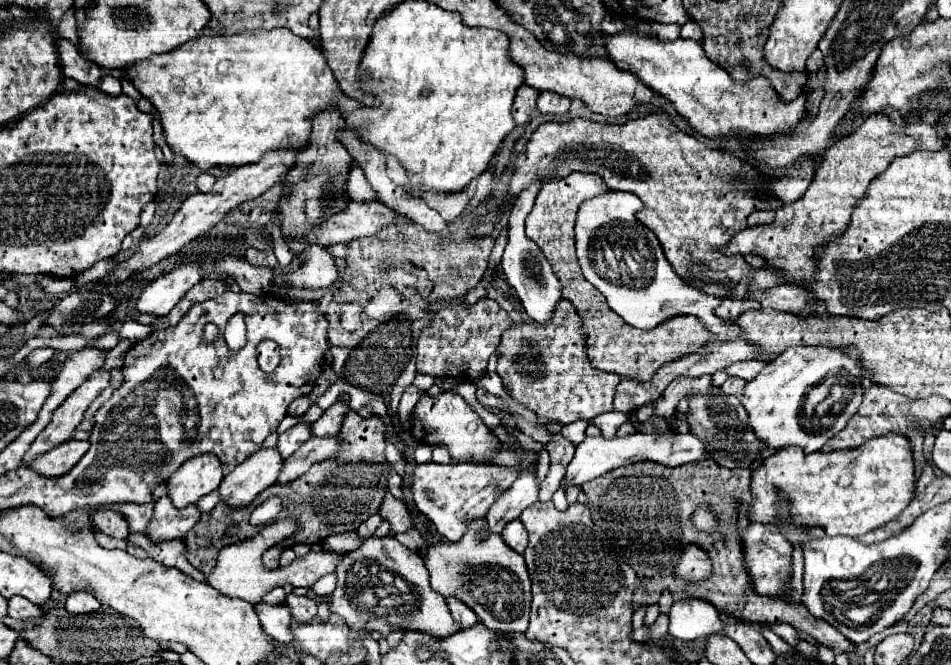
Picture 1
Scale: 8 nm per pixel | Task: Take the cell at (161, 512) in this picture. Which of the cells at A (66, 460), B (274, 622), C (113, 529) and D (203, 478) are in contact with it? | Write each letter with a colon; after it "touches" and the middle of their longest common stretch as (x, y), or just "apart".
A: apart
B: apart
C: apart
D: touches (178, 507)

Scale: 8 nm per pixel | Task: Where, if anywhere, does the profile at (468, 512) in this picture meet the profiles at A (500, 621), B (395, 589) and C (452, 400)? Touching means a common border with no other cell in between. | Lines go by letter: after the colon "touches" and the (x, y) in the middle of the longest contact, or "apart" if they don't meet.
A: touches (464, 534)
B: apart
C: touches (469, 462)

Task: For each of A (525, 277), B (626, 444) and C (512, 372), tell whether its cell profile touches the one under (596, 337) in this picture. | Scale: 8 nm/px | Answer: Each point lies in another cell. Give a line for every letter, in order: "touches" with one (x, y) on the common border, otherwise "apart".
A: touches (538, 245)
B: apart
C: touches (585, 343)

